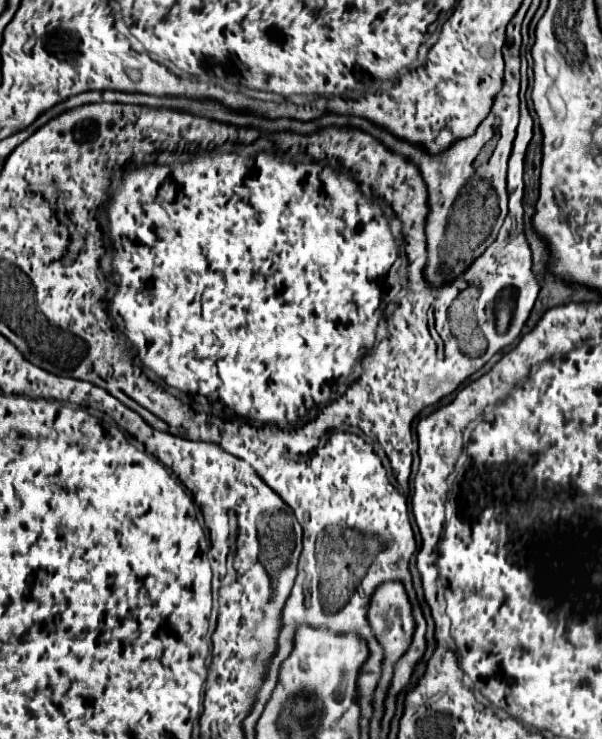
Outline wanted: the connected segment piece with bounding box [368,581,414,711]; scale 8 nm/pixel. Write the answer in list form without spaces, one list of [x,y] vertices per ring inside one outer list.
[[[380,583],[380,587],[376,587],[376,591],[372,593],[370,605],[368,605],[368,623],[372,627],[372,633],[376,635],[380,647],[384,647],[384,663],[382,663],[382,675],[380,675],[380,683],[374,691],[374,699],[372,705],[376,707],[376,711],[382,711],[382,701],[386,695],[386,687],[392,679],[392,671],[394,671],[394,663],[400,659],[400,655],[406,653],[410,641],[412,641],[412,633],[414,633],[414,619],[412,619],[412,607],[410,601],[406,597],[406,591],[402,587],[402,583]]]

